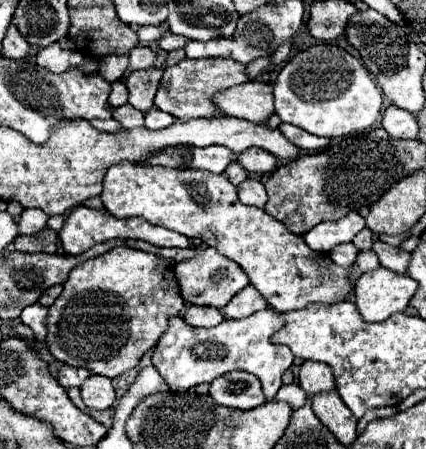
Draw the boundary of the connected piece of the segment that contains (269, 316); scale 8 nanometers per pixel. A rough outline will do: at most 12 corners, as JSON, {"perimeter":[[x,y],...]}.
{"perimeter":[[270,307],[208,329],[174,317],[152,363],[172,391],[242,369],[272,401],[294,355]]}

